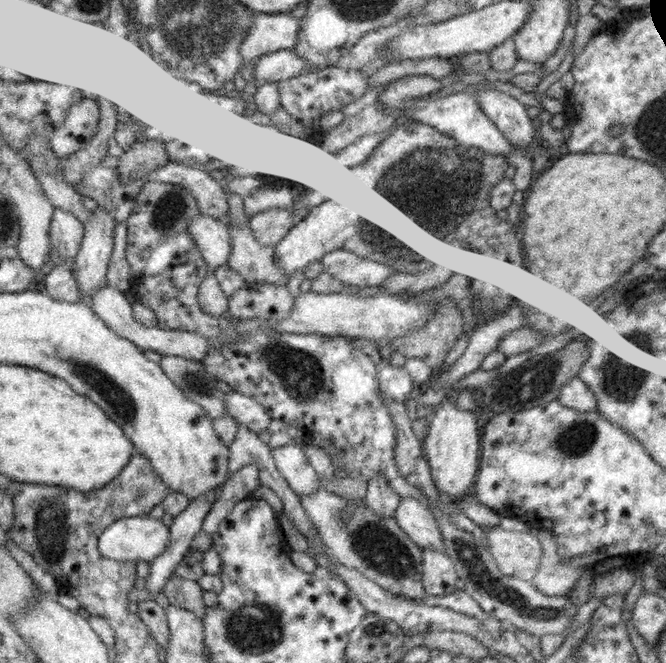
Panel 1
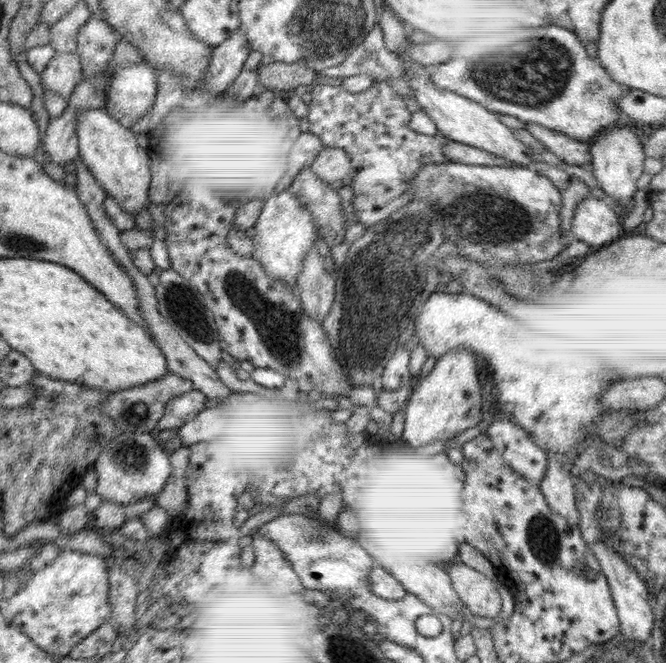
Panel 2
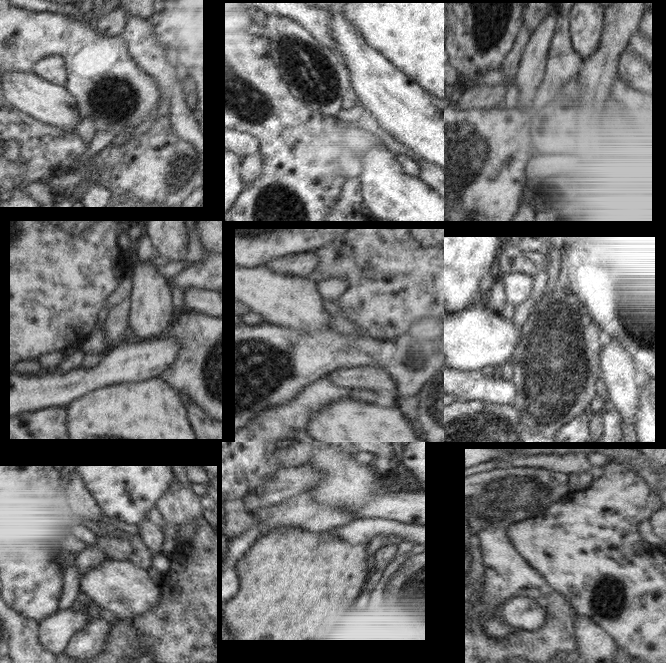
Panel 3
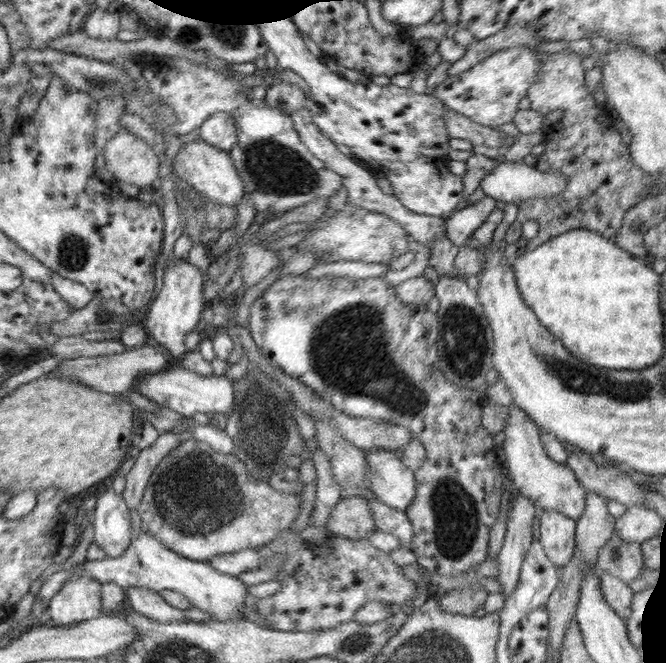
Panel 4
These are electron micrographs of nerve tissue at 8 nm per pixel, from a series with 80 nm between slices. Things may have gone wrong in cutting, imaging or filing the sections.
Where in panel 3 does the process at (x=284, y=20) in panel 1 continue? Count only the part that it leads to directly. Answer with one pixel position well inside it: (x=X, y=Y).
(x=375, y=379)

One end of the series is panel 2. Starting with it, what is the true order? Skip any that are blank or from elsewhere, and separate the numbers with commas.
2, 3, 4, 1

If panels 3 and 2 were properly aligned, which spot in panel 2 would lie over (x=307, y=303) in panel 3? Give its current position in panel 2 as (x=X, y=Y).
(x=444, y=118)

